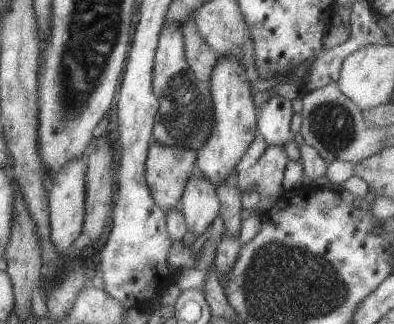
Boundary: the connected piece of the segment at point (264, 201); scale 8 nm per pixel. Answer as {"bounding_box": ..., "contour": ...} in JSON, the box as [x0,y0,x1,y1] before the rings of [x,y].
{"bounding_box":[238,145,288,210],"contour":[[[270,145],[266,151],[253,163],[246,162],[239,170],[238,191],[244,193],[244,189],[254,189],[259,194],[259,206],[262,210],[268,210],[283,194],[282,173],[288,163],[284,147]]]}

